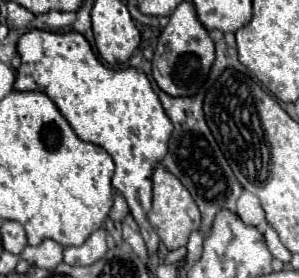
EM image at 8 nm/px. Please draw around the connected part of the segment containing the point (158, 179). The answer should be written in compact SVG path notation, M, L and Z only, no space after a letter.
M157 167L153 171L153 207L149 211L149 223L153 225L153 229L157 231L159 239L163 241L163 245L173 251L173 249L179 249L183 245L187 245L187 239L189 239L189 233L199 229L199 209L195 205L195 201L191 199L189 191L179 183L179 179L175 179L169 171Z

